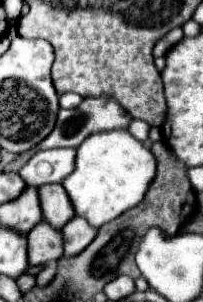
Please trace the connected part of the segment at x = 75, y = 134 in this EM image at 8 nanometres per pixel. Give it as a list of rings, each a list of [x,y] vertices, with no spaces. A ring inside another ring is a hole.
[[[88,97],[76,109],[70,109],[70,111],[60,109],[58,111],[58,119],[56,119],[56,125],[54,125],[52,133],[36,145],[36,151],[54,149],[54,147],[78,147],[92,133],[112,131],[112,129],[126,129],[128,121],[130,121],[130,115],[118,105],[118,101],[114,101],[110,97],[98,97],[98,99]]]

